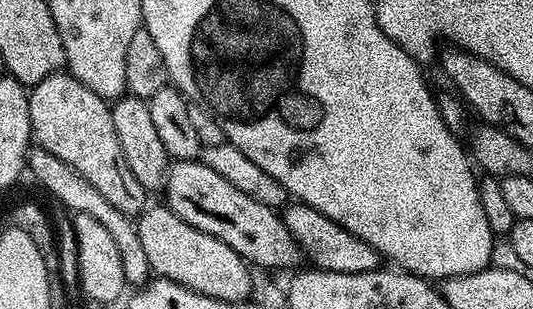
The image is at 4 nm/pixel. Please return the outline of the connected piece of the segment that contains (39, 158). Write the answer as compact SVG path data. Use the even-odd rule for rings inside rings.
M40 149L30 150L27 167L30 172L33 170L34 177L63 206L70 207L70 212L87 213L87 217L95 217L95 221L99 221L99 225L106 227L108 235L115 241L115 249L119 249L119 261L123 261L123 277L130 288L140 289L149 282L151 272L147 252L144 251L143 244L139 242L136 222L130 216L119 213L119 209L115 209L115 205L111 205L102 194L96 191L95 185L91 185L91 181L87 181L75 169L71 169L71 165L59 161L59 157L55 157L51 153Z

